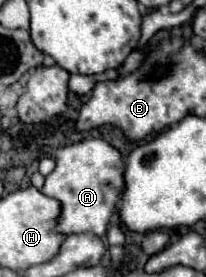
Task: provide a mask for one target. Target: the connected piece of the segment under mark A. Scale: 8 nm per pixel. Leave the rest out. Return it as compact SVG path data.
M85 138L77 144L57 150L55 170L45 178L45 186L41 190L43 194L57 198L63 206L55 232L63 234L93 232L97 236L103 236L117 208L117 202L125 190L123 174L125 162L121 158L121 152L103 138Z

